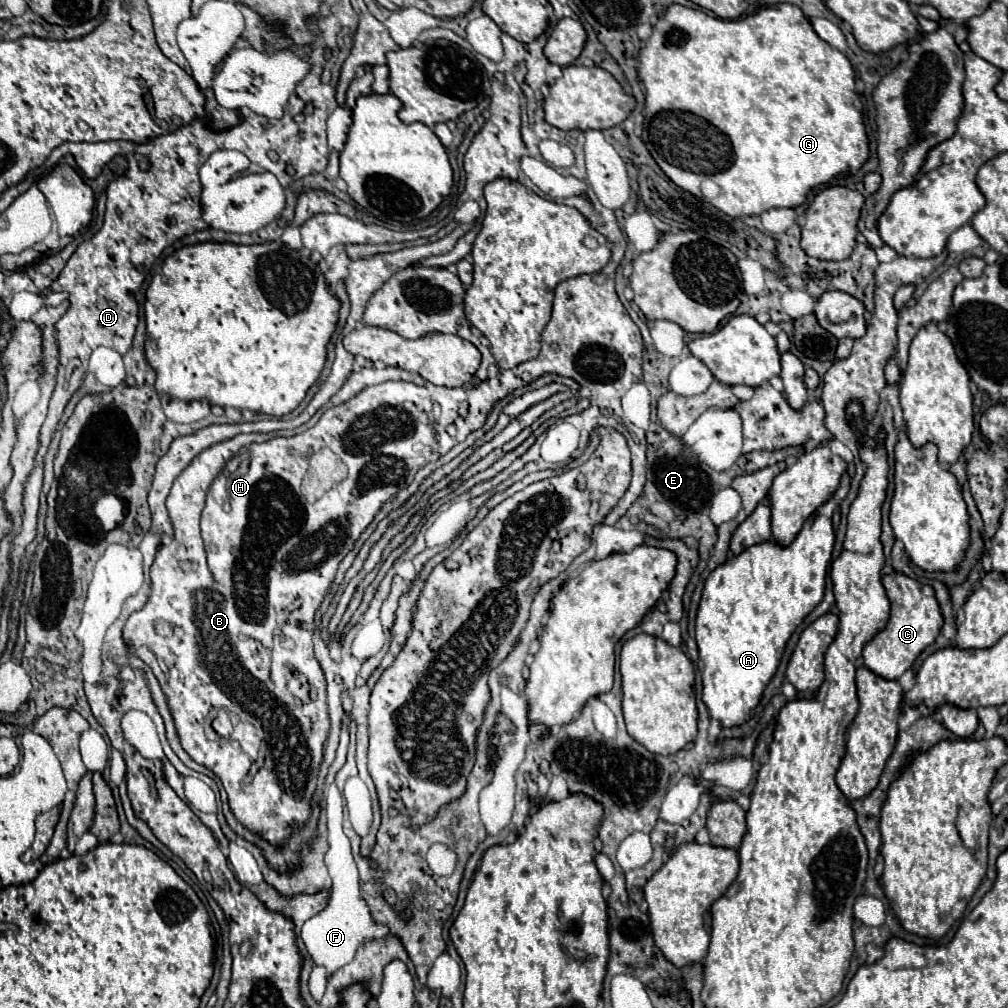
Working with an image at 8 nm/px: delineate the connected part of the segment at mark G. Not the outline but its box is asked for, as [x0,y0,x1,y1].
[637,4,869,218]

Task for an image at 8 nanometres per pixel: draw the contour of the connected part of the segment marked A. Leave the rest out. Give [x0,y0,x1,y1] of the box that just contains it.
[695,474,849,726]

